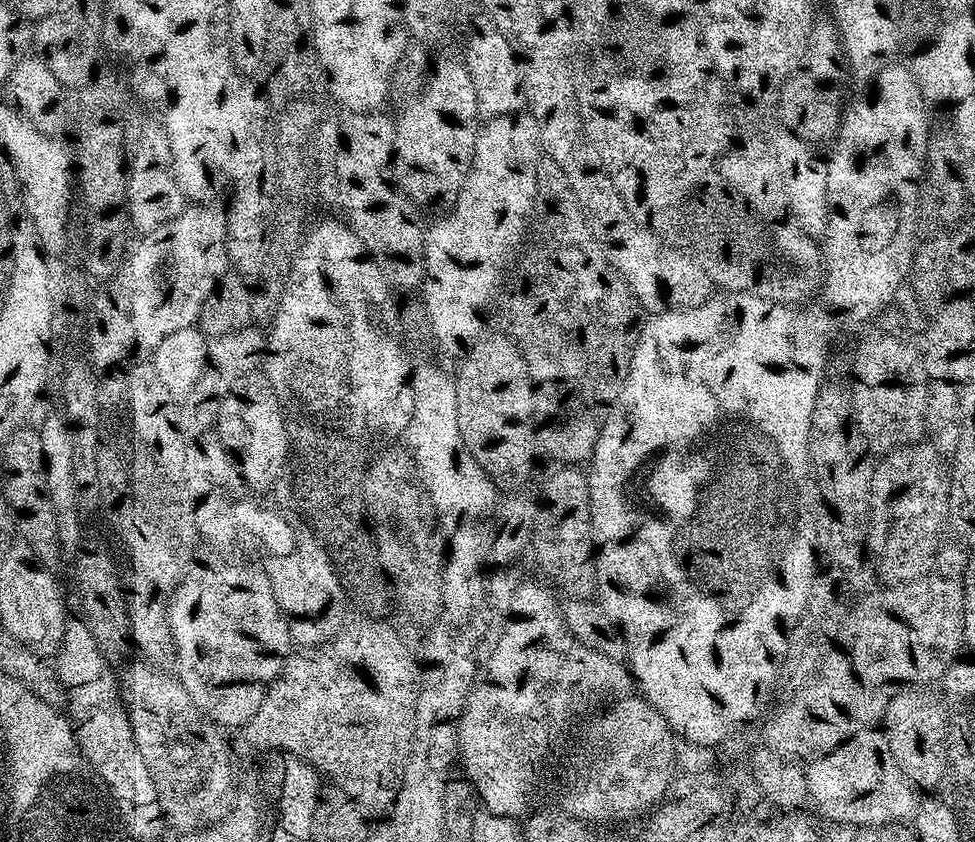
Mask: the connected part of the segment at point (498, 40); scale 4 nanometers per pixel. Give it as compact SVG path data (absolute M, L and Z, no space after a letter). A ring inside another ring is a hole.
M480 14L473 22L462 55L470 70L470 82L474 82L474 94L478 98L481 117L514 116L517 112L525 111L524 71L520 68L520 60L510 42L502 38L502 30L494 26L488 15Z

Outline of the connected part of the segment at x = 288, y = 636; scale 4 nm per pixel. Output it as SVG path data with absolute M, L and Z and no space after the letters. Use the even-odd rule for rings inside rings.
M191 564L187 565L186 571L179 577L180 585L173 590L172 597L167 597L166 600L170 632L173 635L173 646L176 647L174 675L180 679L186 694L190 694L194 706L198 706L203 716L207 716L212 723L220 725L225 730L231 730L231 728L240 730L243 729L245 722L254 718L258 706L262 706L264 695L268 693L268 686L278 678L278 674L284 669L285 660L294 651L292 631L288 625L289 619L278 606L278 598L274 598L272 583L263 567L256 565L255 568L252 564Z

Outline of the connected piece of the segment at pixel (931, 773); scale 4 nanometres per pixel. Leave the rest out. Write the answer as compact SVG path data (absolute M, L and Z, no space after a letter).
M900 686L895 689L890 698L890 702L886 706L886 714L884 715L882 721L882 731L886 742L890 742L890 750L894 753L894 759L897 760L898 766L902 770L902 774L906 774L906 778L910 778L912 787L917 790L923 790L923 788L936 788L939 786L943 780L949 775L948 771L948 728L946 727L946 720L944 724L944 708L940 705L940 700L938 697L932 693L933 689L928 686Z

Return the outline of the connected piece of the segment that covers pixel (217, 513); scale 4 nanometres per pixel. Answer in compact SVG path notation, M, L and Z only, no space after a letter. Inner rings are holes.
M209 434L186 443L186 482L190 486L196 501L196 530L212 544L228 544L245 528L260 539L268 554L293 552L298 547L296 532L292 524L280 512L271 512L268 508L255 508L244 502L240 506L240 518L230 507L234 499L243 498L246 492L244 475L241 474L235 456L225 448L219 435Z

